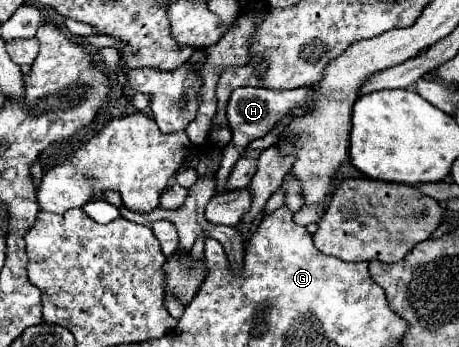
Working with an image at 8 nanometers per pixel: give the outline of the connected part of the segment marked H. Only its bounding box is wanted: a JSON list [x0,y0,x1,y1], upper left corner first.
[217,87,315,193]

